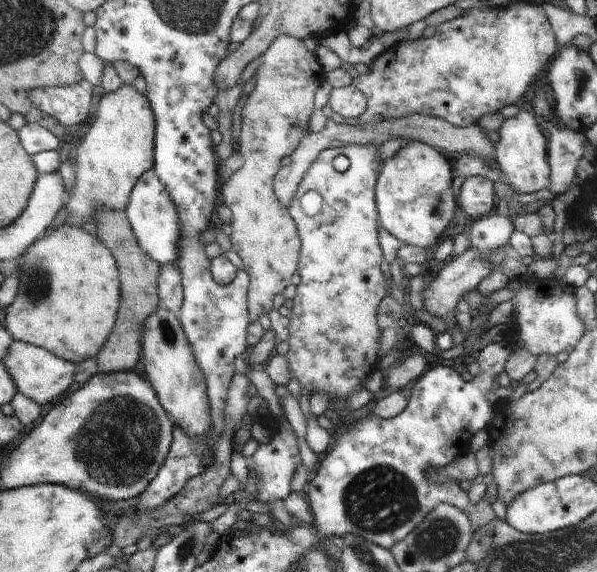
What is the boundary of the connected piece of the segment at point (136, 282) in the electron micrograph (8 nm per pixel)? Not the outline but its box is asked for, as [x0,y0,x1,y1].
[95,209,158,373]

